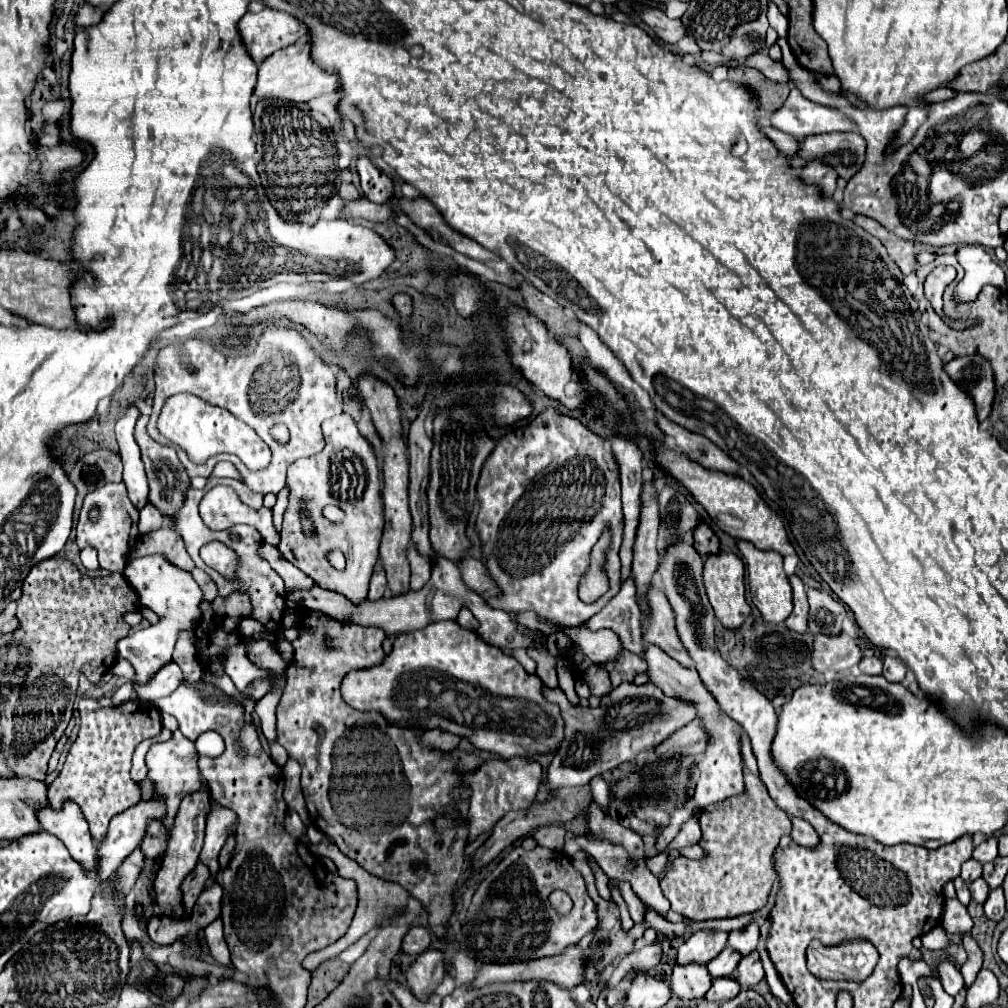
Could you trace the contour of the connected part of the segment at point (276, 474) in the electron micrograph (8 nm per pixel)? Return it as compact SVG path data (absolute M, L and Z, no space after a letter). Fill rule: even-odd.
M268 324L266 332L258 340L254 352L244 354L244 356L228 356L228 350L216 346L212 350L212 342L202 342L202 340L188 340L182 344L170 344L160 350L156 358L156 368L154 368L154 378L156 378L156 394L154 394L154 412L148 422L148 434L160 442L160 444L172 444L168 438L164 438L158 428L156 428L156 416L160 414L164 402L180 392L194 394L202 398L204 402L212 406L226 408L232 412L238 420L248 424L258 432L258 436L268 442L272 450L272 462L268 468L260 472L246 470L242 466L240 459L232 454L216 455L204 464L194 464L190 462L188 454L184 450L178 452L180 462L186 466L188 476L204 476L208 478L214 470L214 466L220 460L229 460L242 472L244 482L260 492L260 494L278 494L284 488L284 478L288 466L302 456L314 456L324 448L324 436L322 436L322 422L340 414L342 412L342 398L336 390L336 372L332 366L324 364L314 350L306 344L306 340L298 334L294 326L278 326L278 324ZM180 356L188 358L188 364L194 368L190 372L184 362L180 362ZM276 422L284 422L290 428L290 442L288 446L280 446L272 436L270 436L270 426Z

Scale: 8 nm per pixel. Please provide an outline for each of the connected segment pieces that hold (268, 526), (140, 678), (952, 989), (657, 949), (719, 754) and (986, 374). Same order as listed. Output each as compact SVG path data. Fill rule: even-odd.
M217 485L208 491L199 504L199 513L211 530L226 530L234 524L252 524L262 534L264 542L278 546L280 536L272 524L272 510L248 510L231 487Z
M144 556L144 558L134 558L128 562L124 576L140 596L140 602L148 608L152 608L158 616L160 622L128 635L124 640L118 642L118 654L128 658L130 664L134 666L136 672L136 682L146 684L152 680L152 676L166 664L172 662L172 652L176 646L176 640L180 632L194 632L200 618L202 610L200 604L204 602L202 590L192 578L190 572L176 570L176 566L168 566L164 558L158 556Z
M942 960L942 964L938 966L938 972L940 972L940 982L950 996L956 996L964 988L964 978L950 960Z
M654 944L654 946L644 946L640 949L636 946L630 956L626 956L618 968L612 972L612 978L610 978L610 988L614 988L628 972L648 972L652 970L658 962L660 962L660 956L662 956L662 946L660 944Z
M648 646L646 650L646 658L648 662L648 676L650 682L654 682L656 686L660 686L664 690L664 694L678 698L686 704L692 704L698 712L698 718L704 724L704 730L708 734L708 746L702 754L702 758L698 760L698 786L696 786L696 794L694 798L684 804L683 807L676 808L670 814L670 825L666 829L661 830L656 842L658 851L663 851L669 843L677 836L681 825L694 815L695 807L704 808L708 804L726 800L730 796L742 794L744 792L744 780L742 780L742 756L740 756L740 726L728 718L728 714L724 714L718 706L718 702L714 700L714 696L706 690L706 686L702 684L698 672L694 668L684 668L680 666L674 658L666 656L664 650L660 650L658 646Z
M958 356L946 364L952 380L974 398L978 420L988 420L996 394L994 370L984 356Z

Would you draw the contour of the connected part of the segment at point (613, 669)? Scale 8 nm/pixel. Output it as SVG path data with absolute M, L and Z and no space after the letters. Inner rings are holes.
M624 650L620 660L616 664L606 664L608 672L612 674L612 682L614 686L618 686L620 682L632 682L634 684L634 678L638 672L646 672L646 662L642 658L638 658L636 654Z

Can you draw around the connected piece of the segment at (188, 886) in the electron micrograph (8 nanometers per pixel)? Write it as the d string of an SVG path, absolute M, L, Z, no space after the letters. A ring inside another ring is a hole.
M202 862L184 878L184 882L180 884L180 892L182 892L182 908L184 908L184 914L182 918L190 918L192 914L192 908L196 904L196 898L198 894L204 890L204 882L210 878L210 870L208 866L204 866Z

